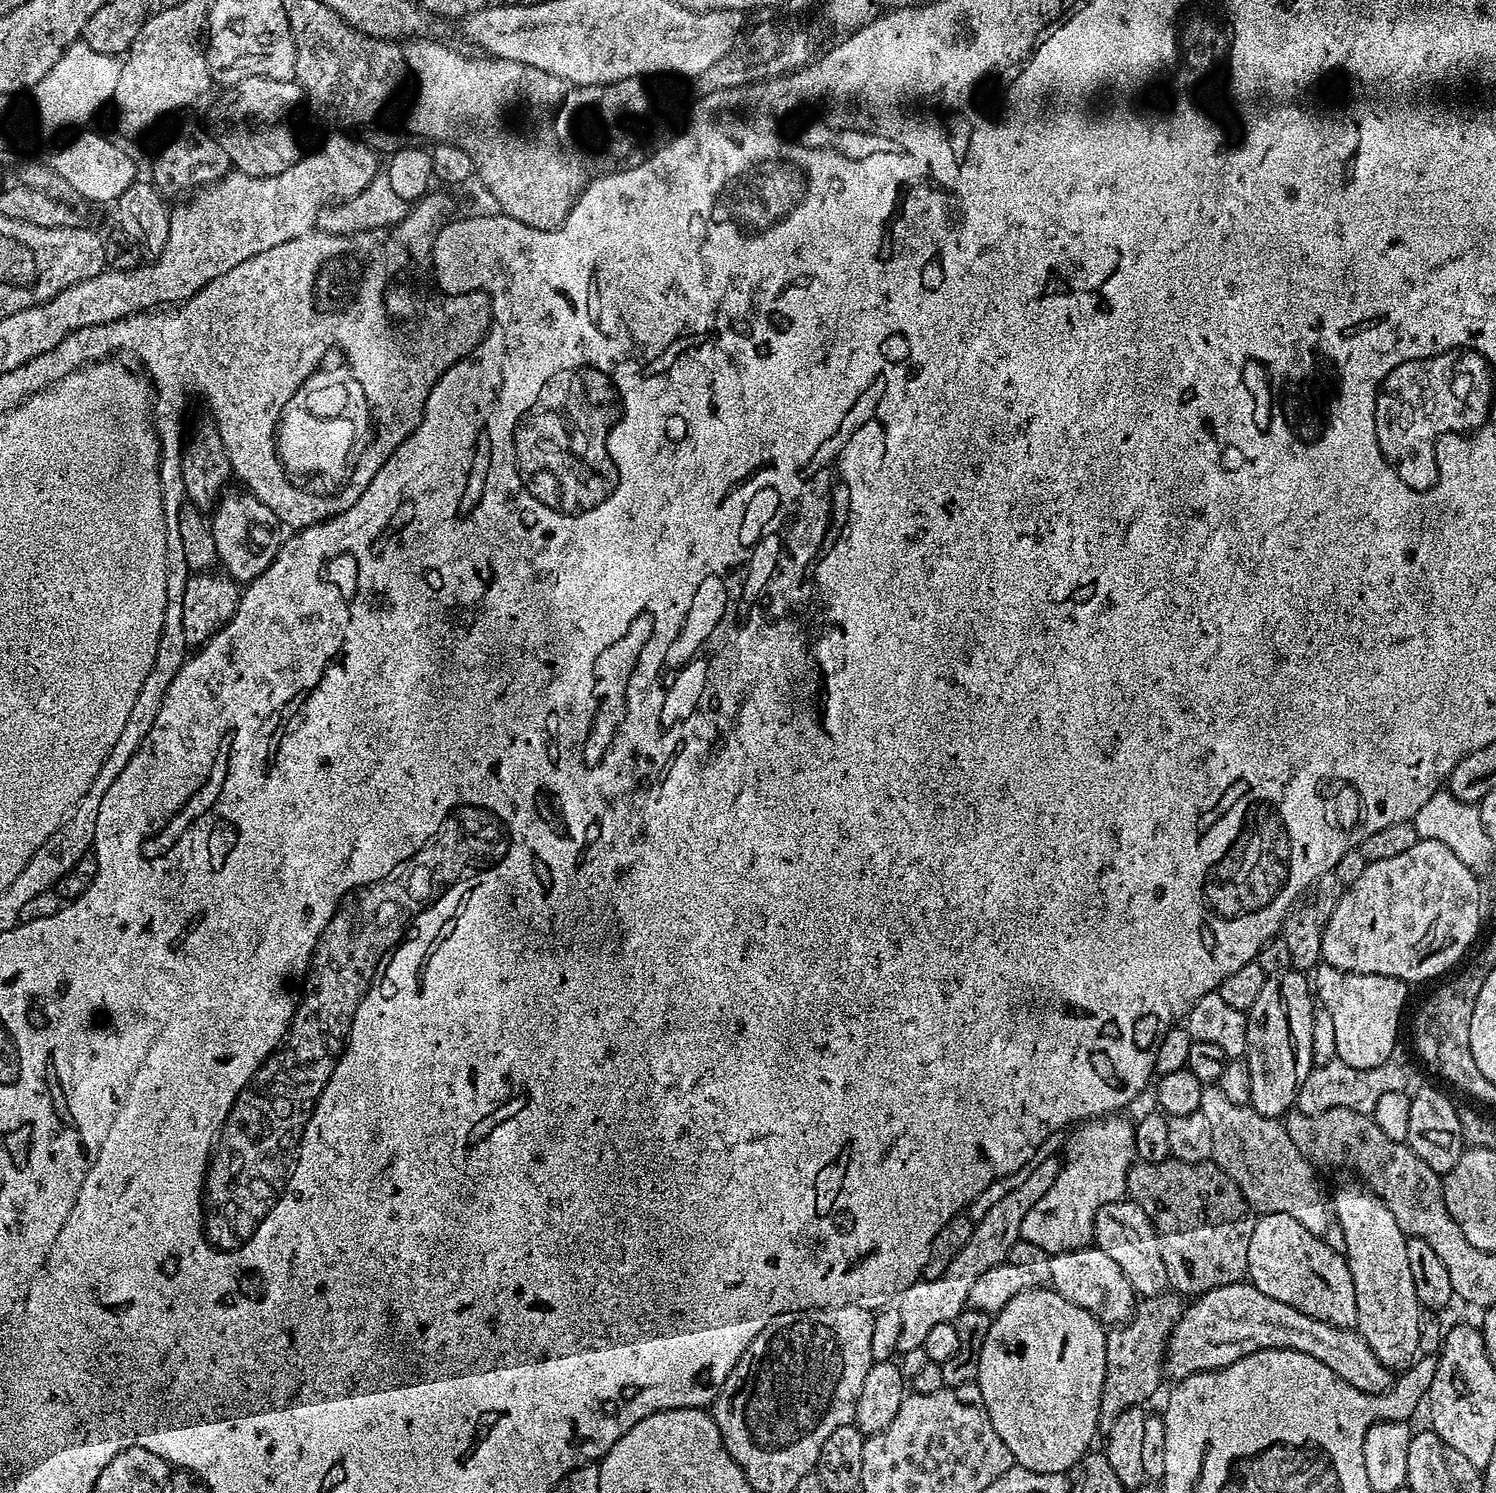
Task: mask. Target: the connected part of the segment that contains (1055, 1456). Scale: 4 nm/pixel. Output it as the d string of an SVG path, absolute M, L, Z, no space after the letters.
M1033 1286L1010 1298L1006 1306L995 1313L990 1330L982 1342L982 1354L978 1358L978 1374L975 1383L982 1390L982 1398L986 1402L986 1410L990 1414L990 1422L994 1422L994 1430L998 1430L998 1438L1006 1442L1006 1450L1010 1450L1013 1461L1019 1467L1029 1468L1035 1472L1067 1473L1093 1447L1092 1439L1098 1436L1100 1415L1098 1406L1102 1398L1102 1378L1106 1378L1106 1338L1108 1332L1105 1325L1094 1319L1086 1310L1074 1306L1074 1302L1066 1302L1062 1294L1058 1294L1050 1286Z

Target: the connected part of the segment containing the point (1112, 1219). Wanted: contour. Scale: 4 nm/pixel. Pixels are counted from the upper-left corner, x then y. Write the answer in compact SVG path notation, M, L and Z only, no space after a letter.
M1130 1198L1115 1200L1098 1210L1094 1218L1094 1244L1114 1262L1126 1276L1126 1282L1136 1291L1137 1297L1160 1296L1168 1288L1166 1265L1162 1262L1162 1253L1158 1247L1158 1234L1146 1218L1146 1210L1138 1206Z

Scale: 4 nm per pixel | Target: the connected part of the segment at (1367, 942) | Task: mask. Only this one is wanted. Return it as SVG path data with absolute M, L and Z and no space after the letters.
M1417 839L1416 844L1410 846L1410 850L1405 850L1403 854L1397 854L1395 858L1382 858L1382 862L1368 862L1366 870L1362 870L1358 882L1345 887L1334 914L1330 915L1326 934L1322 934L1321 961L1343 972L1382 974L1383 976L1393 976L1405 982L1432 980L1435 976L1442 975L1443 972L1446 972L1445 974L1451 973L1457 967L1455 964L1464 955L1466 955L1465 957L1469 955L1468 947L1475 942L1476 935L1480 932L1480 884L1476 879L1478 879L1477 873L1468 868L1466 863L1462 862L1458 855L1450 850L1449 846L1444 846L1442 842L1436 841Z

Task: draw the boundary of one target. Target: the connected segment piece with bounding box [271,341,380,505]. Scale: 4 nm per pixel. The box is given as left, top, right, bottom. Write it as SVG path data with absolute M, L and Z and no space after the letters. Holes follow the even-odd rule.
M332 341L321 353L316 365L299 376L296 388L290 390L288 400L281 404L272 426L272 451L279 454L277 464L288 485L308 497L331 501L335 505L336 496L340 496L344 488L352 488L352 484L356 484L356 468L360 468L360 460L376 448L376 432L380 432L380 424L376 424L376 396L372 396L372 392L364 388L364 380L356 376L356 364L348 360L344 344ZM339 367L343 369L340 374L344 374L346 386L348 378L352 378L364 391L367 404L366 414L362 414L367 416L364 422L350 422L350 414L348 420L338 420L342 406L340 392L336 394L336 369Z

